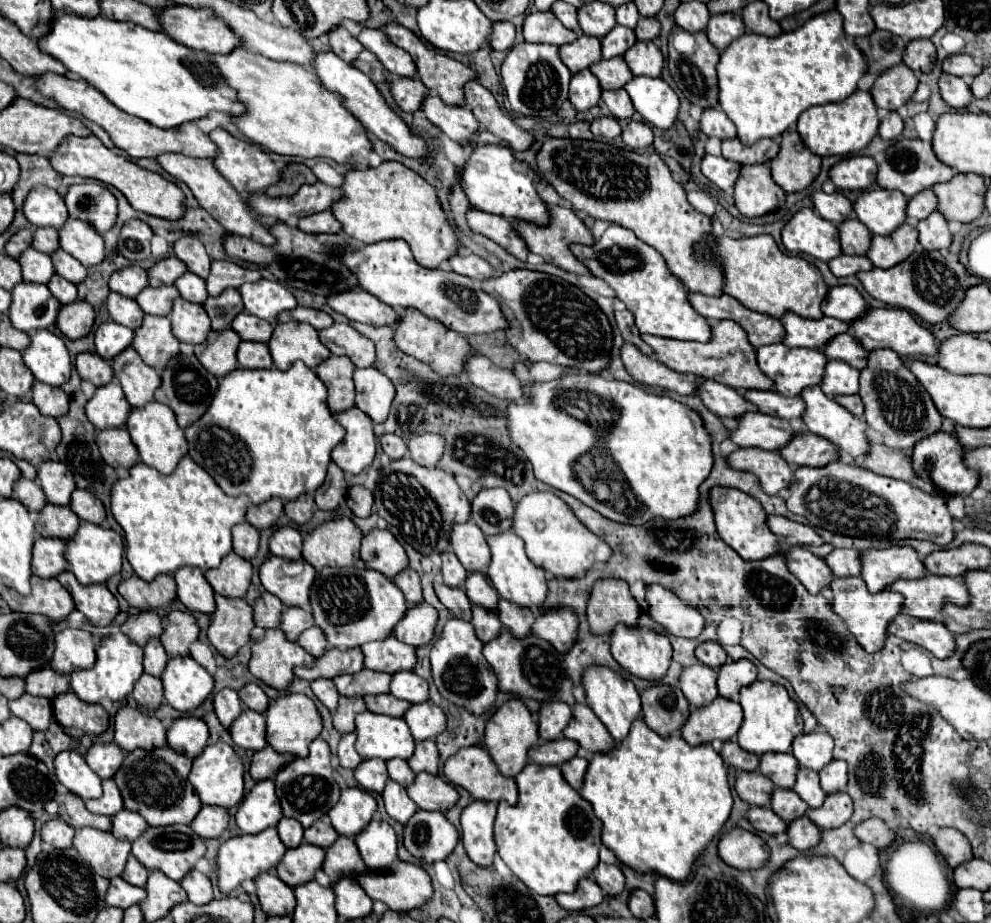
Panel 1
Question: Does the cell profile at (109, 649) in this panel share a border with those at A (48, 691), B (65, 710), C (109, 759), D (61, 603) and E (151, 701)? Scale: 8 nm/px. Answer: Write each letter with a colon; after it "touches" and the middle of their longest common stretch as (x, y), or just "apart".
A: touches (68, 682)
B: touches (82, 698)
C: apart
D: apart
E: touches (135, 683)

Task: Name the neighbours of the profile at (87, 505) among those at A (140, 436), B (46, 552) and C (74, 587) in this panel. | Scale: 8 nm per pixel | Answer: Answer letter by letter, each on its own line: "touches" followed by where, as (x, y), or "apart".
A: apart
B: apart
C: apart

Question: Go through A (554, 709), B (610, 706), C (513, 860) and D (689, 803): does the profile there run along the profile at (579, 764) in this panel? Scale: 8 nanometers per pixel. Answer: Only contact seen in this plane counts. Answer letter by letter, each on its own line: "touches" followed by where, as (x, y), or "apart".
A: apart
B: apart
C: touches (567, 782)
D: touches (583, 776)

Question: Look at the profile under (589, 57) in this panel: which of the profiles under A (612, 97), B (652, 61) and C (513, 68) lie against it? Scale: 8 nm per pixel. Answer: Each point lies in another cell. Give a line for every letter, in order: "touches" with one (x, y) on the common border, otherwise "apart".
A: apart
B: apart
C: touches (563, 62)

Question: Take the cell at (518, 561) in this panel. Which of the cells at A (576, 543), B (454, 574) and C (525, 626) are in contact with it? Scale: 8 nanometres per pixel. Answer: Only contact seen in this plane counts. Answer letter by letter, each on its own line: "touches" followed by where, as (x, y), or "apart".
A: touches (527, 555)
B: apart
C: touches (517, 604)

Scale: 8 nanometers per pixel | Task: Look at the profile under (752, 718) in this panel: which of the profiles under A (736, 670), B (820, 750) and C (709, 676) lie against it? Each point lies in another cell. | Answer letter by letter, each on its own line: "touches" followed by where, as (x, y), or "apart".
A: touches (743, 687)
B: touches (792, 740)
C: apart

